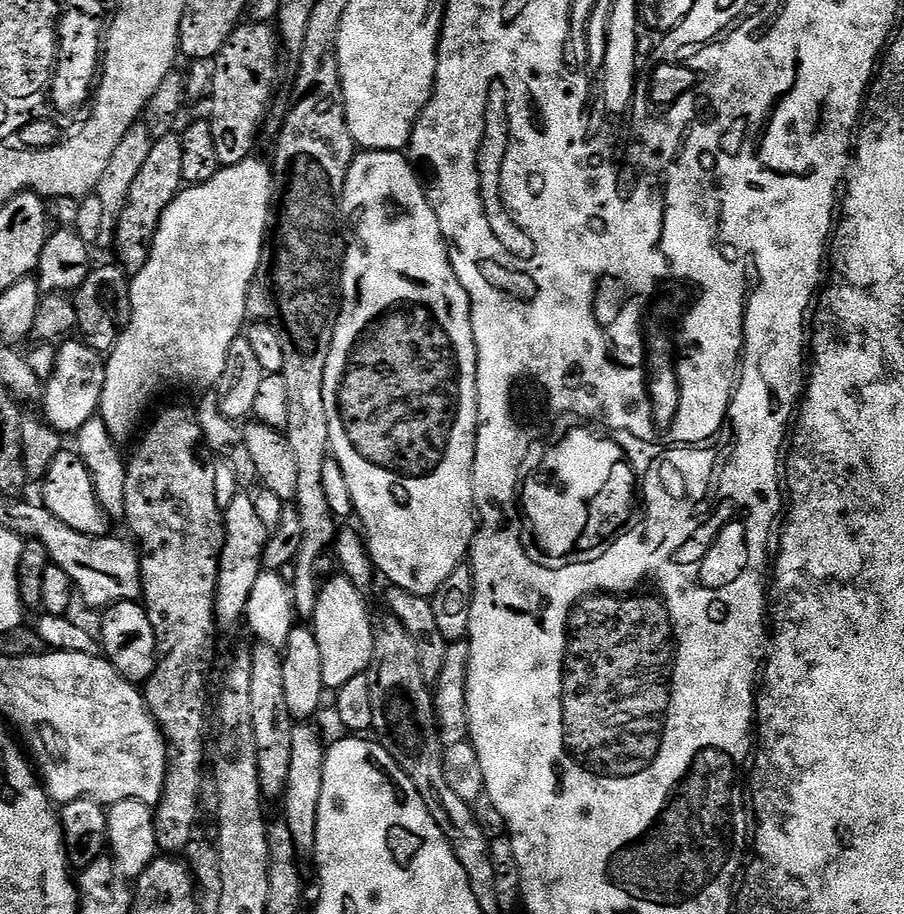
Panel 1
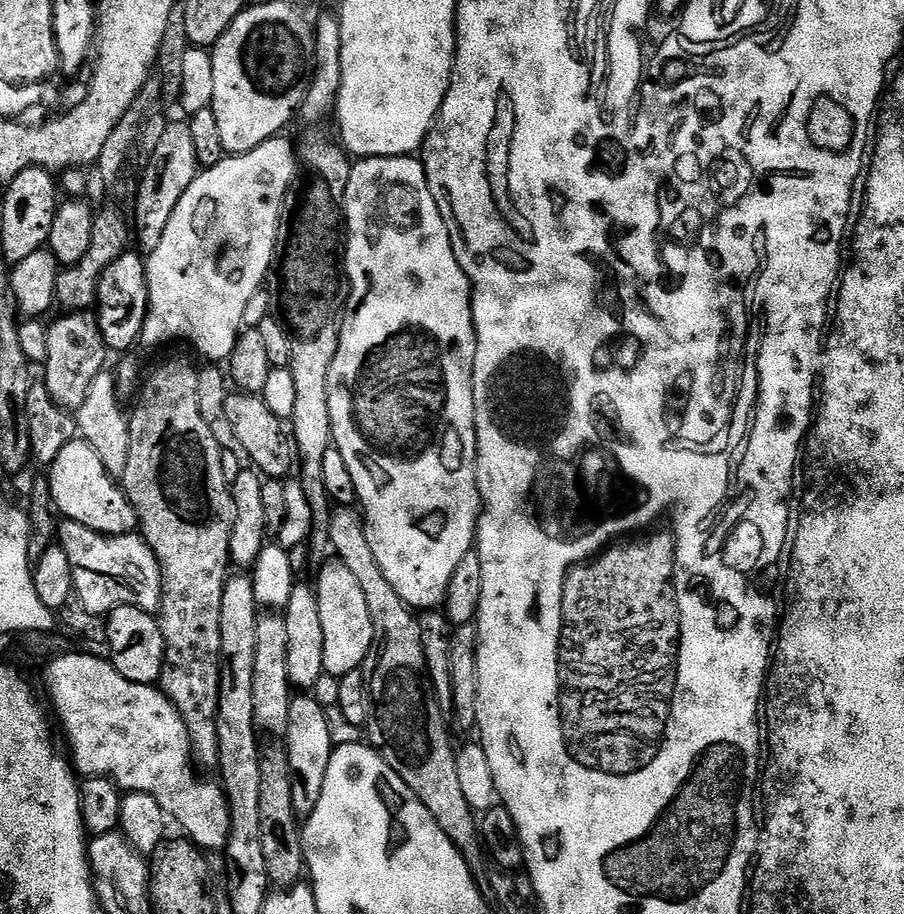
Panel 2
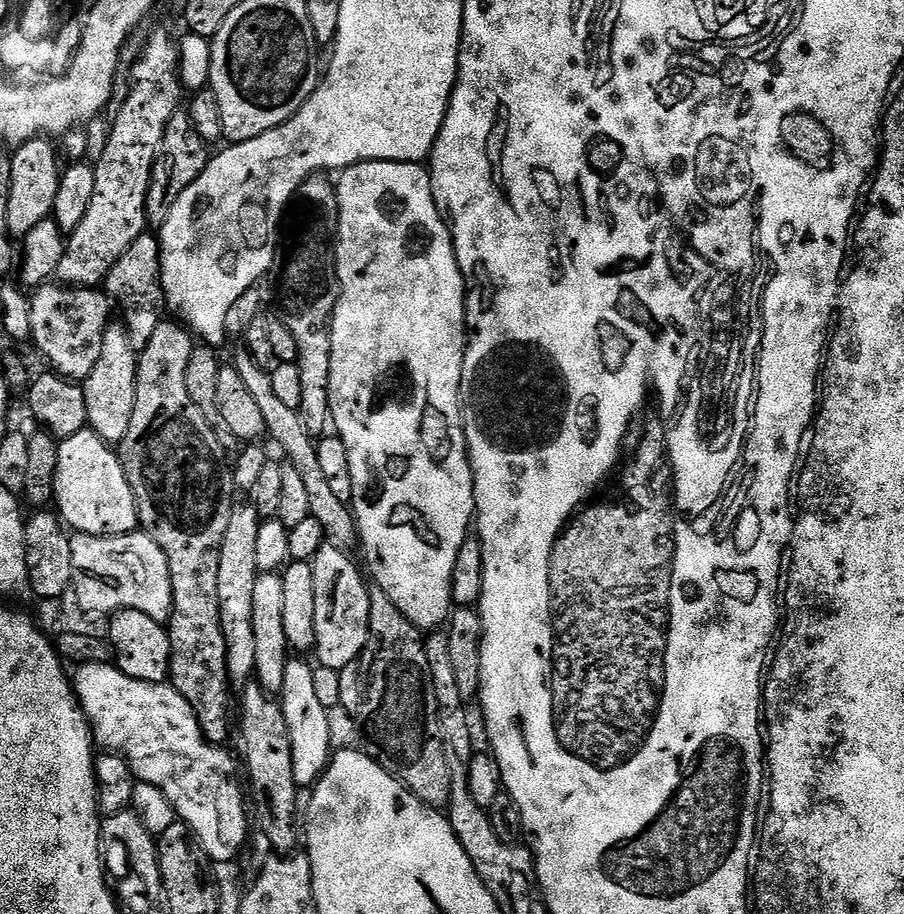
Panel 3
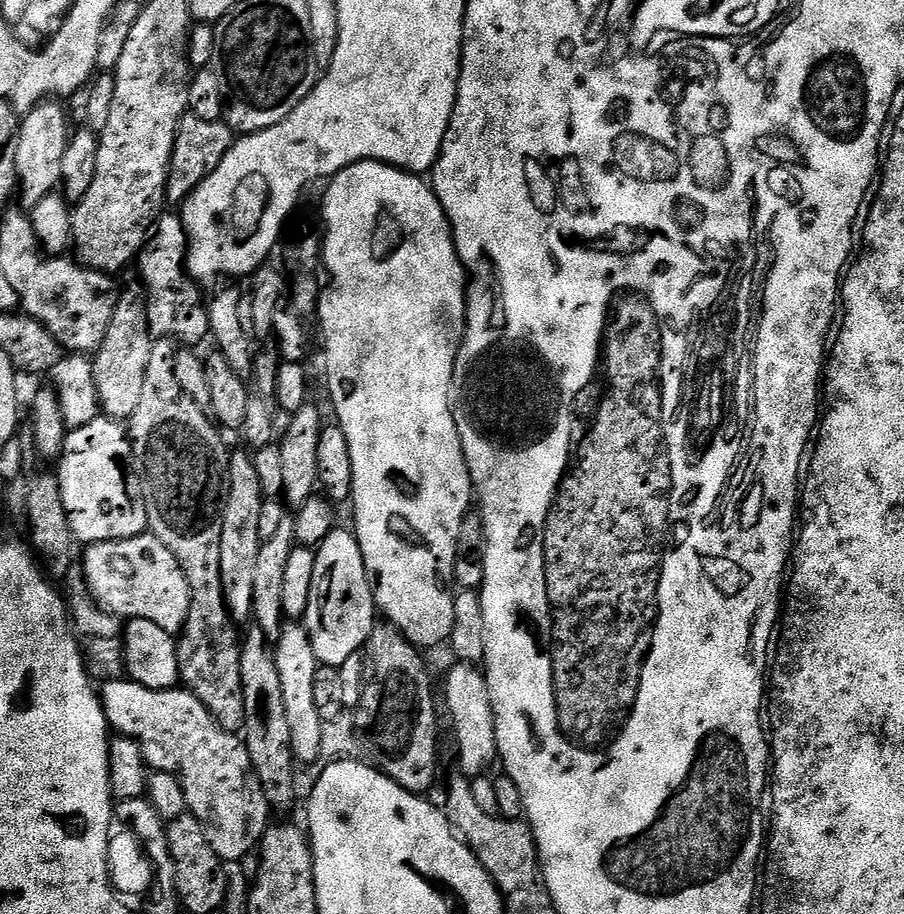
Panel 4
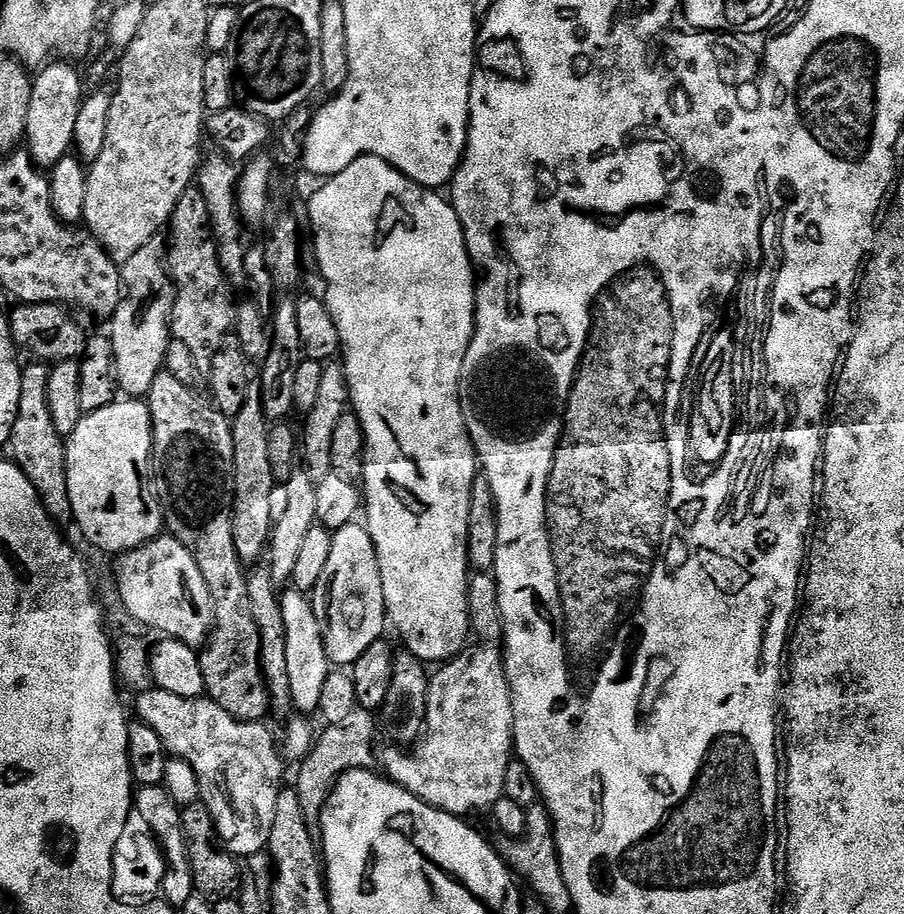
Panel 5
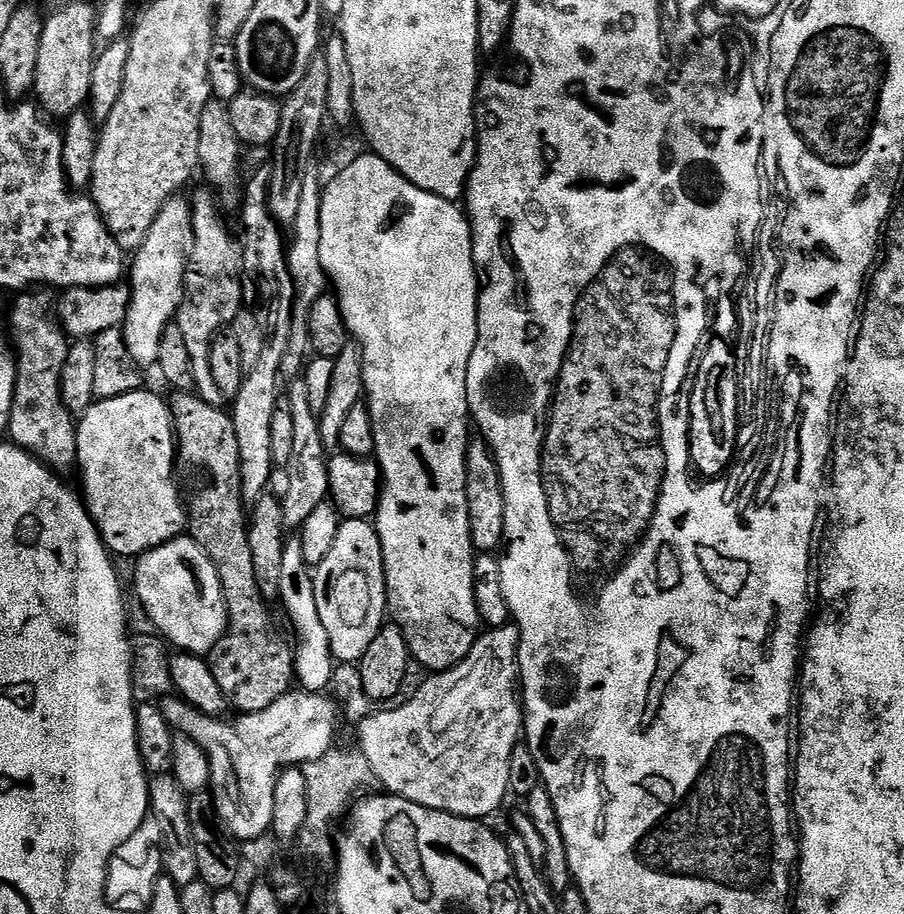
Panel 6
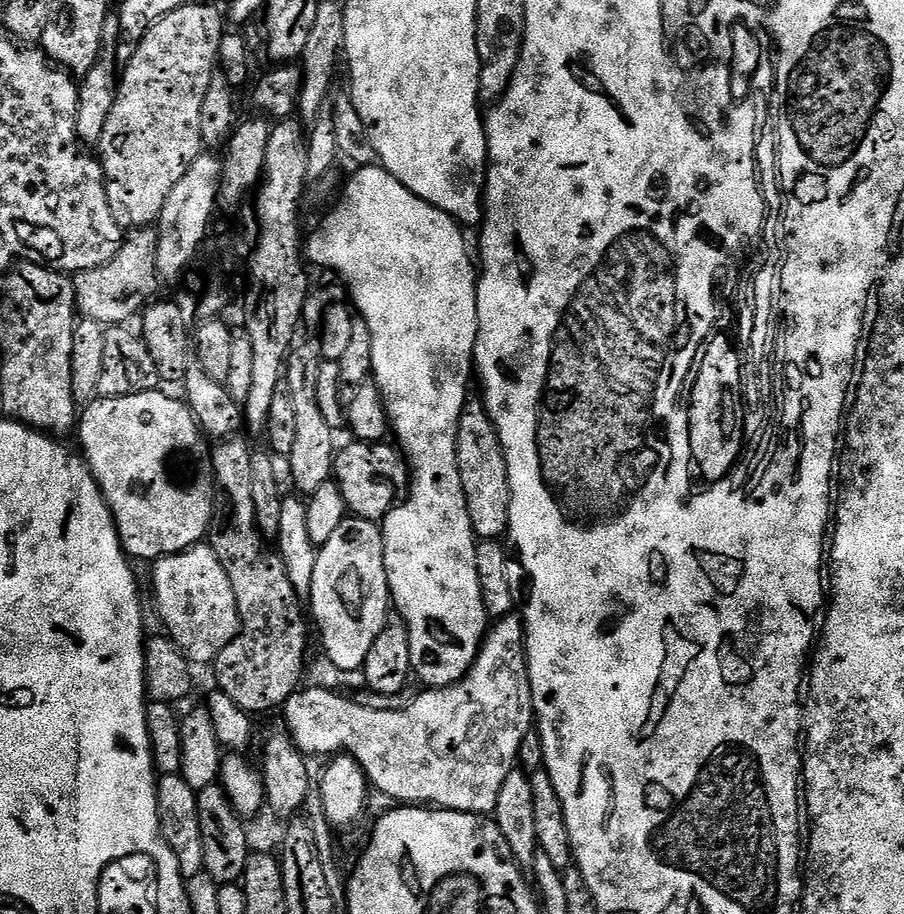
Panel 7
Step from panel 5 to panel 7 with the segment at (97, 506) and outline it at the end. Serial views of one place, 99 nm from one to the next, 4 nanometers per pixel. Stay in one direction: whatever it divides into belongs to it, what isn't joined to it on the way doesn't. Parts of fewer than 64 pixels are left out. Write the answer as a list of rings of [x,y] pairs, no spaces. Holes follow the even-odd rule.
[[[164,390],[143,392],[142,394],[134,394],[133,396],[119,396],[118,398],[110,398],[109,396],[96,398],[83,409],[82,415],[78,420],[78,433],[79,432],[81,444],[79,447],[82,449],[82,455],[84,459],[87,460],[102,490],[104,500],[112,512],[112,521],[116,523],[116,533],[120,536],[120,545],[124,547],[124,551],[129,557],[135,558],[135,556],[137,556],[140,560],[155,562],[161,560],[164,556],[184,552],[186,549],[195,546],[195,544],[201,543],[201,541],[207,537],[208,530],[212,527],[214,501],[218,496],[216,477],[212,475],[210,444],[207,444],[209,441],[202,435],[200,425],[197,424],[196,419],[192,417],[192,411],[190,411],[187,403],[185,403],[183,399],[177,398],[177,400],[175,400],[174,397],[167,396]]]

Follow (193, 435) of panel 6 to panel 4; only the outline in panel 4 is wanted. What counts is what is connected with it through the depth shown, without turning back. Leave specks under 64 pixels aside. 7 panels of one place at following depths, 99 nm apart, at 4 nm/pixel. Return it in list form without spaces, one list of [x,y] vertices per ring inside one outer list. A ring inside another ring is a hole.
[[[160,338],[153,343],[150,366],[146,368],[146,382],[142,384],[142,399],[138,402],[138,410],[134,410],[130,417],[132,455],[140,474],[140,485],[144,487],[148,532],[156,536],[158,542],[174,554],[174,558],[178,558],[178,566],[182,574],[186,574],[186,582],[190,582],[192,591],[188,621],[179,633],[176,645],[180,684],[196,695],[198,702],[206,706],[209,714],[219,720],[227,732],[236,732],[244,728],[246,710],[240,661],[242,636],[240,632],[236,633],[237,625],[228,614],[222,584],[222,522],[228,501],[232,456],[220,437],[221,429],[213,423],[209,413],[201,408],[197,400],[190,398],[186,390],[182,390],[182,382],[178,382],[176,373],[177,351],[177,341]]]

